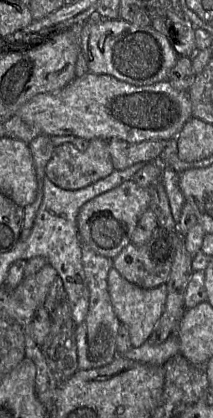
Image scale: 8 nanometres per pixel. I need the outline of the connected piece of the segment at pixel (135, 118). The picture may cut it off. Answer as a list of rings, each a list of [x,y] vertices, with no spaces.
[[[87,73],[54,93],[32,97],[17,111],[26,123],[50,137],[72,135],[76,138],[124,140],[139,143],[148,140],[175,139],[192,117],[188,91],[175,89],[168,80],[136,86],[107,74]]]

